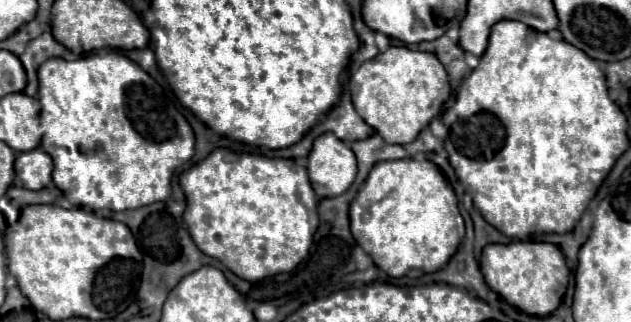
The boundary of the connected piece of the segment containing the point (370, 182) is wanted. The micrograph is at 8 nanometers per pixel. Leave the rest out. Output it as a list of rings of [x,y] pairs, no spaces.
[[[428,159],[375,163],[363,191],[351,203],[349,217],[355,241],[391,277],[403,277],[411,269],[423,273],[441,269],[456,253],[465,235],[453,187],[439,167]]]

